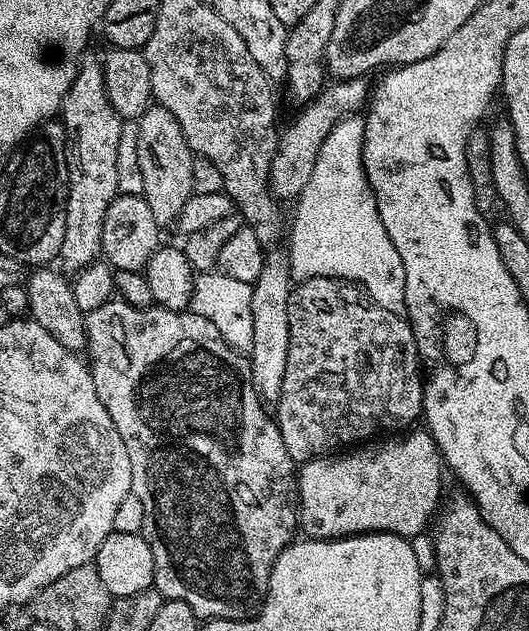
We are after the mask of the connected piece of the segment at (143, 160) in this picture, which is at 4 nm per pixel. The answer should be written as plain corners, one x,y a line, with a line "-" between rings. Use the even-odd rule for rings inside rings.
150,104
141,117
136,119
136,124
139,173
143,176
141,194
151,208
151,216
155,216
157,225
165,228
168,222
176,223
180,219
189,197
194,194
191,164
195,155
183,136
183,128
179,128
179,120
175,120
167,108

